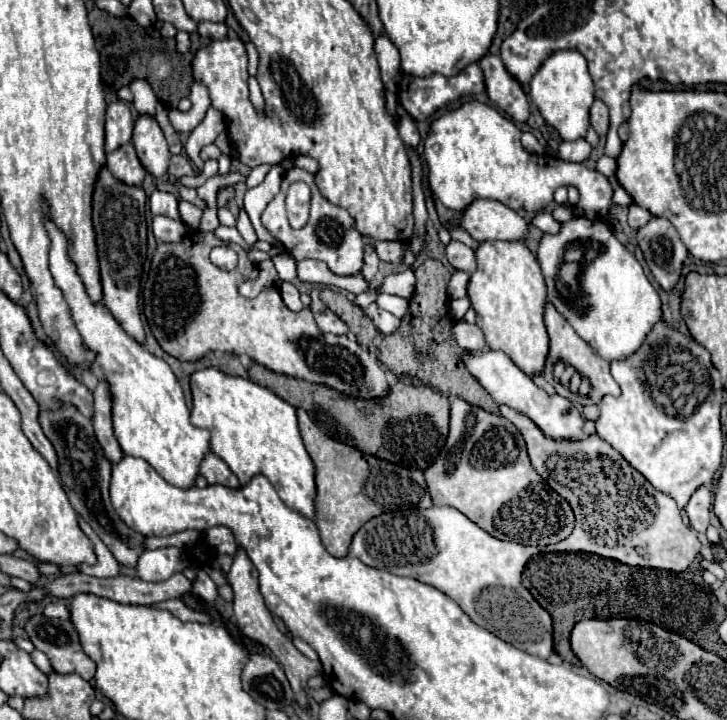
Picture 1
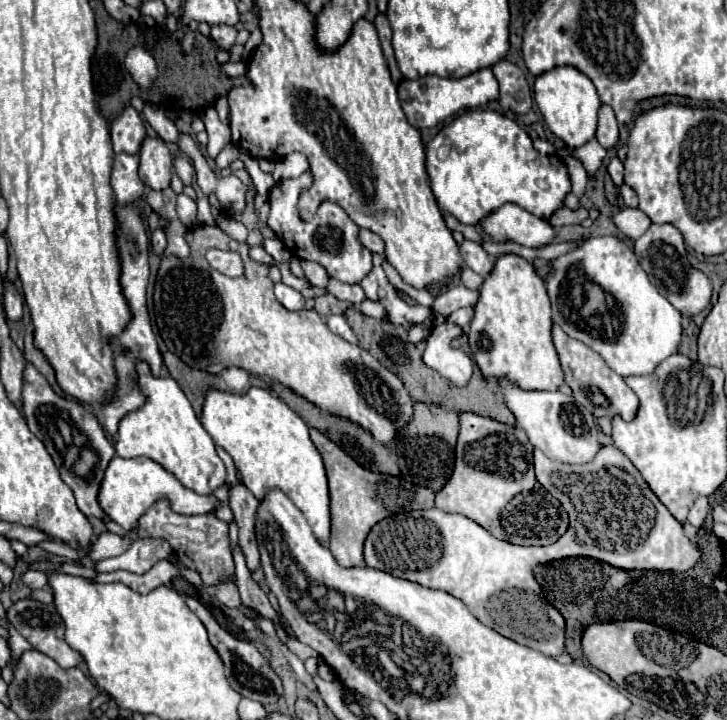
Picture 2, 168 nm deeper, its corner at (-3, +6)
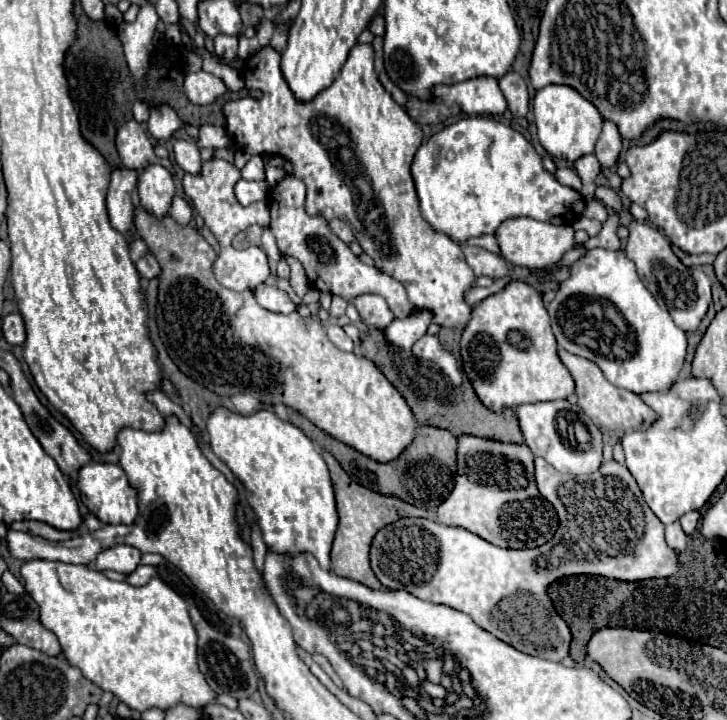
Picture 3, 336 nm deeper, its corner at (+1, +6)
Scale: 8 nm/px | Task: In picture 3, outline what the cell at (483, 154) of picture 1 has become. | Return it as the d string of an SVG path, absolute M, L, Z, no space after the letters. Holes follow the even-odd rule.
M488 116L462 118L434 134L418 148L412 162L412 178L420 198L422 216L434 230L448 234L454 242L464 242L472 236L494 234L502 220L514 216L528 216L552 224L572 224L584 210L584 198L576 190L562 186L554 174L544 170L534 146L520 132Z

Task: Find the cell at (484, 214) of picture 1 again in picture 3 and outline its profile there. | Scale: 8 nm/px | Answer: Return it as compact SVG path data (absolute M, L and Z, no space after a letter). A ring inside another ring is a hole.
M508 218L496 230L496 240L500 246L502 256L512 262L514 266L542 270L550 264L558 262L564 252L572 250L574 246L574 228L568 226L554 226L548 222L538 222L532 218Z

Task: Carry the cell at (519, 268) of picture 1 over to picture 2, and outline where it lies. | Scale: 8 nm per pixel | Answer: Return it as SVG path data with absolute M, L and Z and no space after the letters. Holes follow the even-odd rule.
M514 254L496 260L492 274L480 288L480 300L474 306L476 314L468 330L472 356L484 378L508 378L522 390L558 390L564 384L564 372L552 344L552 310L546 294L546 282L536 274L534 266Z

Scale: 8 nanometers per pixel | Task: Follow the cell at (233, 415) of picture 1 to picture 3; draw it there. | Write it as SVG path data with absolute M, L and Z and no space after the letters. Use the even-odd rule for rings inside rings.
M218 406L210 412L206 430L214 454L252 494L248 504L256 512L264 542L274 552L310 552L322 568L330 570L330 546L338 514L326 462L314 442L298 426L266 408L242 416Z

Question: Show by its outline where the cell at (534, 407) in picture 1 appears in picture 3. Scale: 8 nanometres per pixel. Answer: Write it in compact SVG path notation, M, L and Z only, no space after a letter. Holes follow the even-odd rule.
M552 400L552 402L536 402L536 404L524 404L524 406L516 406L516 418L520 422L520 430L524 434L524 442L526 446L532 450L534 456L544 458L548 464L552 464L556 470L560 472L568 472L574 476L580 474L590 474L596 472L602 464L602 434L590 432L592 434L592 442L588 448L574 448L574 446L566 446L558 434L558 414L566 414L566 412L574 412L572 404L568 400Z

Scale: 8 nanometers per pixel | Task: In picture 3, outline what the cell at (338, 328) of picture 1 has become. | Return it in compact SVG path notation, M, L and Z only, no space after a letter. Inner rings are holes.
M328 324L326 326L326 332L328 332L328 338L338 346L338 348L342 348L342 350L346 350L346 352L350 352L352 350L352 340L348 338L348 334L342 330L342 326L338 326L338 324Z

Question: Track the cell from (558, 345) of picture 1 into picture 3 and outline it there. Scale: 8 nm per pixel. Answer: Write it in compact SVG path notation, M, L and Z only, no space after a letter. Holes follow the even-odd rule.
M558 350L558 356L562 360L562 364L568 368L568 372L572 374L574 382L576 382L576 396L578 396L578 406L584 410L584 414L588 414L592 418L594 424L602 424L602 432L608 436L616 436L622 438L626 432L632 430L644 430L648 424L652 424L656 420L656 414L640 400L638 394L632 394L630 390L612 386L602 370L588 358L580 358L576 354L568 354L566 350Z

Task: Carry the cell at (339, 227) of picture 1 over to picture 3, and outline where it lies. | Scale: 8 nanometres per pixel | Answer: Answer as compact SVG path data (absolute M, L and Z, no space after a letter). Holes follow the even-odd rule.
M286 176L282 182L278 182L268 196L268 208L270 208L270 228L276 236L276 244L282 250L284 256L294 256L302 262L306 276L314 288L320 292L338 294L346 300L352 300L360 294L374 292L386 298L390 310L396 318L406 318L412 312L412 304L408 302L404 286L396 282L394 278L388 278L382 270L376 270L376 266L366 266L360 262L356 254L330 230L330 224L322 216L308 216L304 212L304 196L306 186L294 176Z

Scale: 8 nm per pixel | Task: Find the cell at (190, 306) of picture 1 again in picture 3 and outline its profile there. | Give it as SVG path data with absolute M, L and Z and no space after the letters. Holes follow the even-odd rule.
M136 208L134 224L162 268L156 306L160 338L174 364L186 376L220 396L246 392L256 396L262 404L282 402L292 406L326 434L378 462L394 460L412 442L416 434L416 418L412 418L412 410L408 410L402 394L368 358L336 348L324 334L324 326L314 318L302 318L298 312L284 316L264 310L256 302L252 290L234 292L220 286L212 276L210 254L216 252L194 226L180 226L168 214L164 218L156 218L144 208Z

